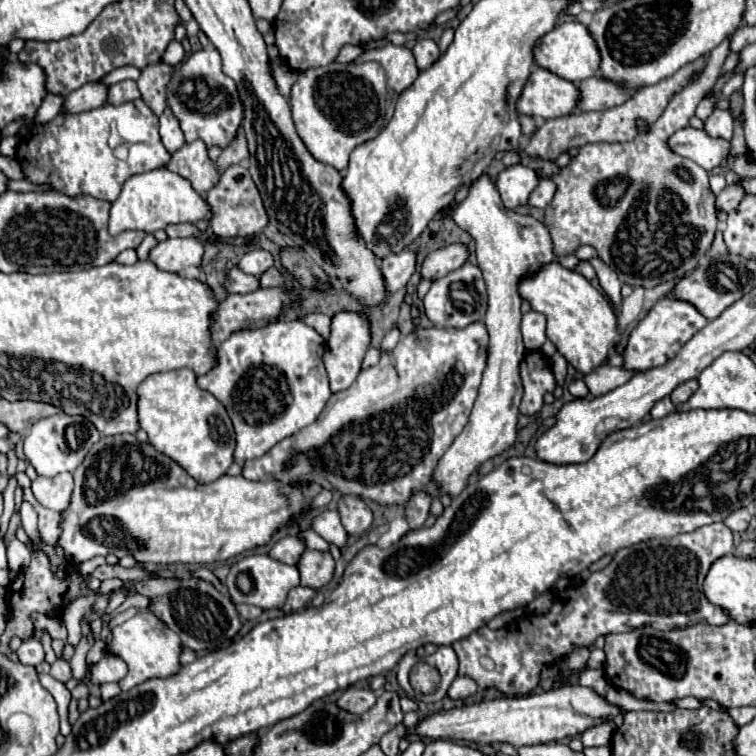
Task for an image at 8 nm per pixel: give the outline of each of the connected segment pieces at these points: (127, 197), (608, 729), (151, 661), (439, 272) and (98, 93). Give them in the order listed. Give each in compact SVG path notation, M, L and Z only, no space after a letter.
M160 167L156 171L132 175L110 207L110 233L118 235L122 231L144 231L154 233L166 229L170 223L196 223L198 219L210 219L208 203L192 189L190 181Z
M612 721L602 723L602 725L596 725L596 727L592 727L592 729L588 729L588 731L582 733L582 743L584 743L584 747L610 745L612 731L614 731L614 723Z
M140 611L126 623L114 627L112 641L108 643L108 651L118 655L128 665L128 675L118 683L122 691L130 691L132 687L154 677L160 677L160 679L170 677L182 667L180 665L180 653L182 653L180 637L150 611Z
M454 243L444 249L438 249L430 255L426 255L426 259L420 267L420 279L428 279L428 281L442 279L450 271L464 265L466 257L468 257L468 249L462 243Z
M86 83L84 87L72 91L62 105L62 111L72 111L72 113L82 113L82 111L90 111L96 107L102 107L106 103L106 95L108 95L108 87L104 87L102 83Z

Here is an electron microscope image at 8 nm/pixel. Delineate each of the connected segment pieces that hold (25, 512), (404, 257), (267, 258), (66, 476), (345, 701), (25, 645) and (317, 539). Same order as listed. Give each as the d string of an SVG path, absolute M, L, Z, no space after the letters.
M22 501L22 507L20 507L20 517L22 517L22 527L26 531L28 537L36 539L36 511L32 509L30 503Z
M404 249L402 253L396 253L396 255L392 253L386 259L382 259L380 271L382 271L384 287L388 295L394 295L398 289L404 289L414 269L416 269L416 255L410 249Z
M254 249L254 251L248 251L240 263L238 263L238 269L242 269L244 273L248 275L262 275L266 269L270 269L274 265L274 257L264 251L264 249Z
M60 473L52 479L38 477L32 481L32 493L36 501L52 511L64 511L72 495L72 473Z
M358 687L346 689L338 699L338 705L342 709L346 709L348 713L366 713L374 703L376 703L374 691L372 689L358 689Z
M36 637L24 639L22 645L20 645L20 649L16 651L16 655L18 655L20 663L32 665L32 667L36 667L38 663L44 661L44 649L42 649L42 645L40 645L40 641Z
M306 529L306 531L298 531L296 533L302 541L304 541L304 545L308 547L308 549L318 549L318 551L328 551L328 543L318 535L318 533L314 533L312 529Z

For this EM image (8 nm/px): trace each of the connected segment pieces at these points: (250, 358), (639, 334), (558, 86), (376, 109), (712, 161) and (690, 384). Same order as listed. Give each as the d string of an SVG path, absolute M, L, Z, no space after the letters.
M272 321L266 327L240 329L234 331L226 341L222 341L214 349L216 365L208 373L200 375L196 383L202 389L210 391L226 407L232 419L236 433L234 461L244 463L248 459L262 457L278 441L290 437L292 433L316 421L316 417L320 415L320 411L324 409L326 401L332 395L322 363L324 351L326 339L316 329L312 329L302 321Z
M662 297L646 313L646 317L636 325L636 329L632 329L628 343L622 351L624 369L634 371L634 373L644 373L652 367L660 367L660 365L668 363L668 359L674 359L676 353L680 351L680 347L688 339L692 339L692 335L696 335L706 323L708 323L708 319L704 315L700 315L698 309L692 307L690 303L676 301L672 297Z
M534 67L528 83L516 101L516 111L530 117L562 117L574 111L578 103L578 89L574 83L552 75L542 67Z
M392 43L382 49L368 49L352 63L330 63L302 71L290 91L296 131L316 161L344 171L350 153L360 143L374 139L388 125L398 95L416 77L418 67L412 51Z
M684 127L676 131L676 135L668 139L668 147L672 147L672 151L676 151L678 155L696 161L706 171L718 167L724 161L724 157L728 157L730 151L728 141L714 139L694 127Z
M690 379L690 381L682 383L682 385L678 385L678 387L670 393L670 399L672 399L674 405L682 405L696 389L698 389L698 381L696 381L696 379Z

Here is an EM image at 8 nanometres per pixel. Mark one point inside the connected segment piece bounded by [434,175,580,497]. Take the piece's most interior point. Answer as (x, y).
(509, 246)

